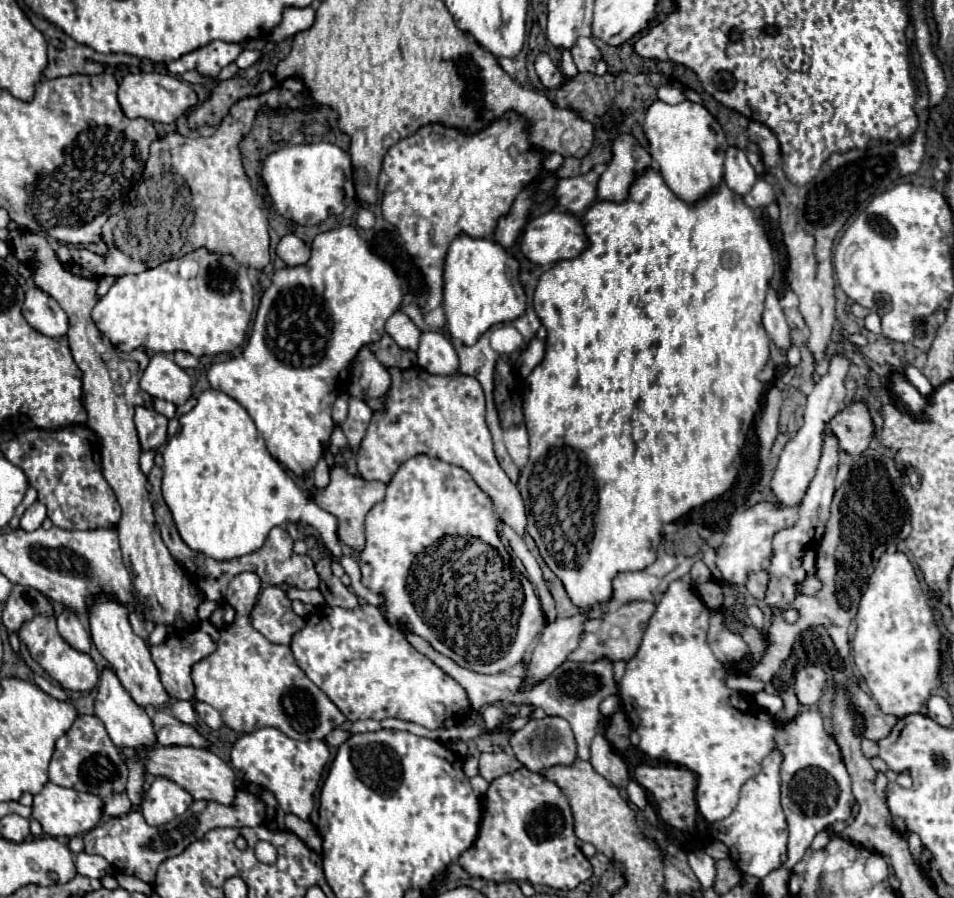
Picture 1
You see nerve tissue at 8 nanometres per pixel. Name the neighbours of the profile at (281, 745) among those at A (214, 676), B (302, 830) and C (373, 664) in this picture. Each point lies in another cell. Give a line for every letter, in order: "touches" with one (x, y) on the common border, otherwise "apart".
A: touches (281, 732)
B: touches (297, 816)
C: apart

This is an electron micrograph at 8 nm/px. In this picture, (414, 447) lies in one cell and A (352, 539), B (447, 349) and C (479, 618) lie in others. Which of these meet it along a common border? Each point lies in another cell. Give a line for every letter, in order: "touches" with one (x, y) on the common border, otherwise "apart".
A: touches (372, 480)
B: touches (434, 373)
C: touches (458, 466)

